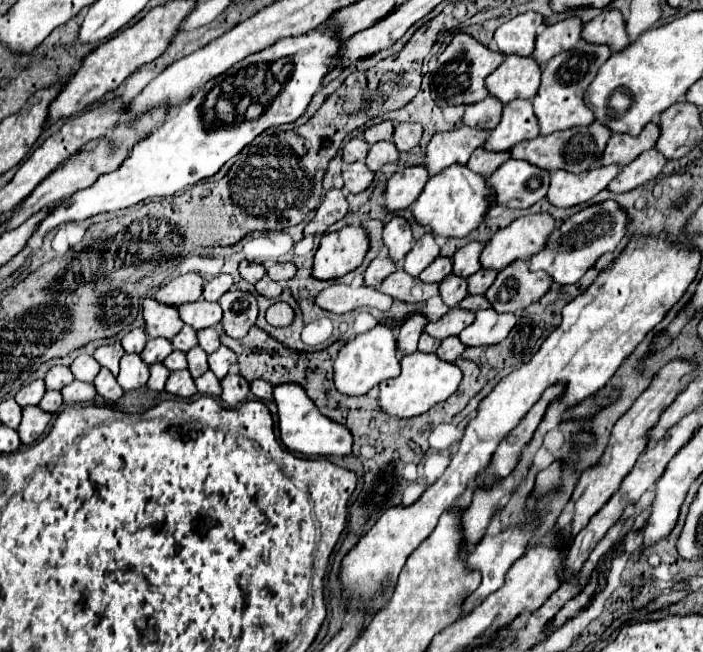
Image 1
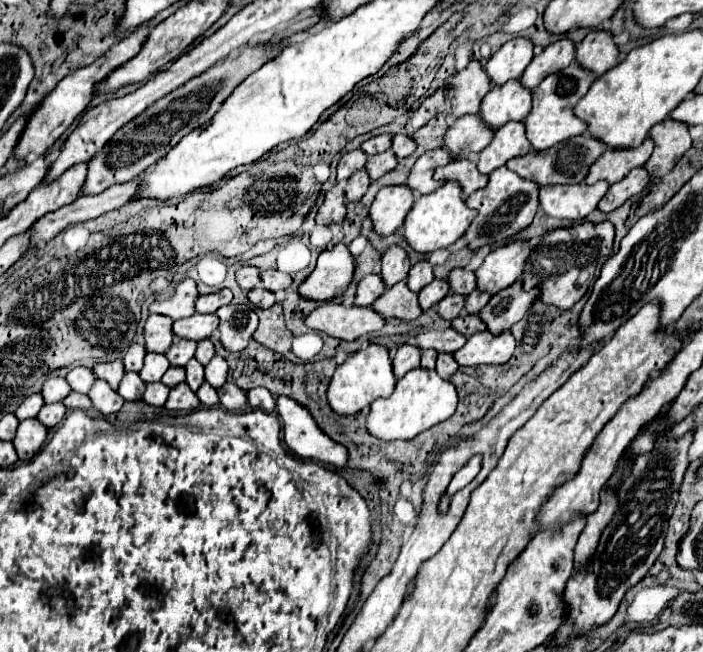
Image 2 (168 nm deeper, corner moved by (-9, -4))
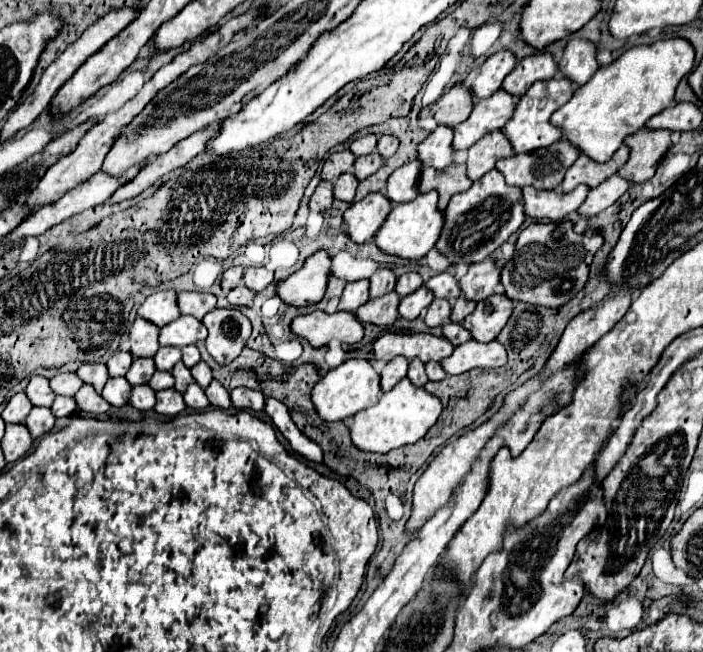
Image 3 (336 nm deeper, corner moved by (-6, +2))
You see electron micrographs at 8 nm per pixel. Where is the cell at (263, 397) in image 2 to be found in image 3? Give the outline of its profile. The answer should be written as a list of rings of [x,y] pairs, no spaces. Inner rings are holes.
[[[237,387],[231,391],[231,403],[235,409],[241,409],[241,411],[263,411],[265,397],[259,391]]]

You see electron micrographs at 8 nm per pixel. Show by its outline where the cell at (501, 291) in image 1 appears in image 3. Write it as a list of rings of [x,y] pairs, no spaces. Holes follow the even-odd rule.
[[[491,295],[485,301],[479,301],[477,309],[465,317],[461,325],[473,333],[475,341],[489,343],[497,337],[497,333],[511,317],[511,305],[513,301],[507,295]]]

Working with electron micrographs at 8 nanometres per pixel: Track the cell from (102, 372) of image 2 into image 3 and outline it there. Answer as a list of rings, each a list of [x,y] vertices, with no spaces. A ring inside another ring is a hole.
[[[85,363],[77,369],[77,377],[87,383],[93,385],[93,389],[99,393],[103,389],[103,385],[107,383],[109,375],[107,375],[107,367],[101,363]]]

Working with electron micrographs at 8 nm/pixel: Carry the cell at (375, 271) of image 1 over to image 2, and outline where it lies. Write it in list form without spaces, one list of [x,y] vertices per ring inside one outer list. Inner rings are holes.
[[[376,273],[366,275],[360,283],[358,283],[358,291],[356,291],[356,303],[354,305],[372,305],[382,293],[384,293],[384,283],[380,283],[380,277]]]

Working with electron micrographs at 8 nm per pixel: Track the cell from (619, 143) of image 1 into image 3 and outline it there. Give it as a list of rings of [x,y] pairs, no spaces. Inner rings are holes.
[[[621,145],[621,149],[617,149],[617,153],[613,153],[613,157],[605,163],[595,163],[589,157],[579,155],[579,159],[565,173],[565,179],[561,183],[561,191],[569,193],[577,185],[587,185],[591,189],[597,187],[607,177],[615,175],[621,169],[621,165],[627,161],[627,157],[629,157],[629,149],[625,145]]]

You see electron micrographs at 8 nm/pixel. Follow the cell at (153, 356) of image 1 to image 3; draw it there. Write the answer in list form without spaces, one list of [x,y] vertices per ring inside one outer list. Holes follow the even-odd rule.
[[[135,359],[133,365],[129,367],[125,379],[129,379],[129,385],[145,385],[155,373],[153,359]]]

